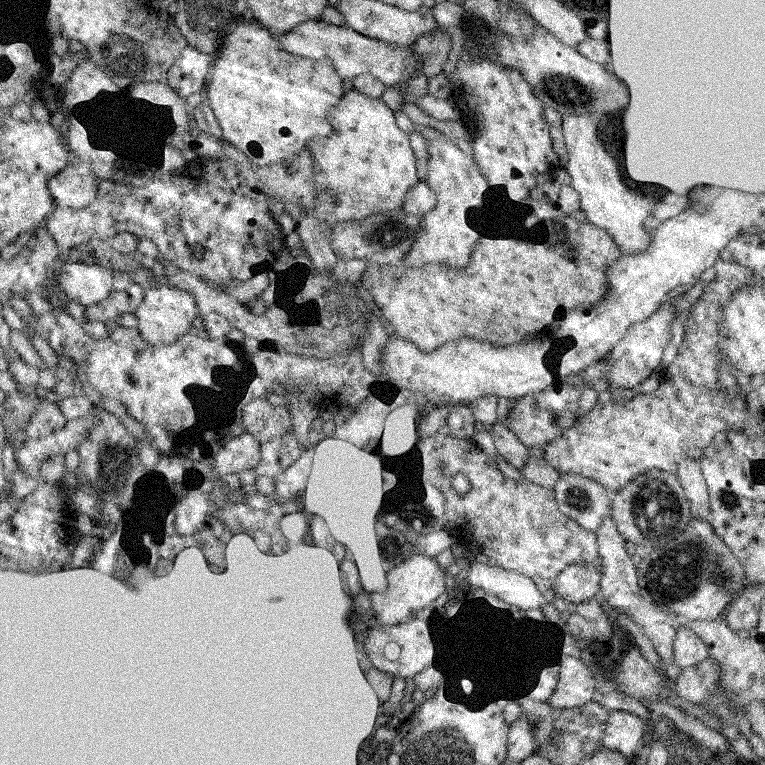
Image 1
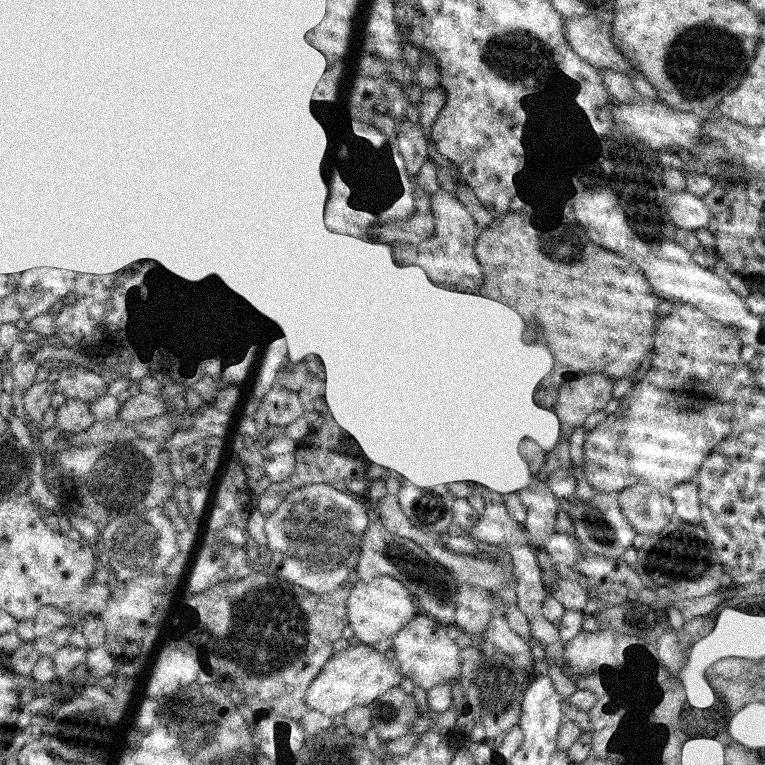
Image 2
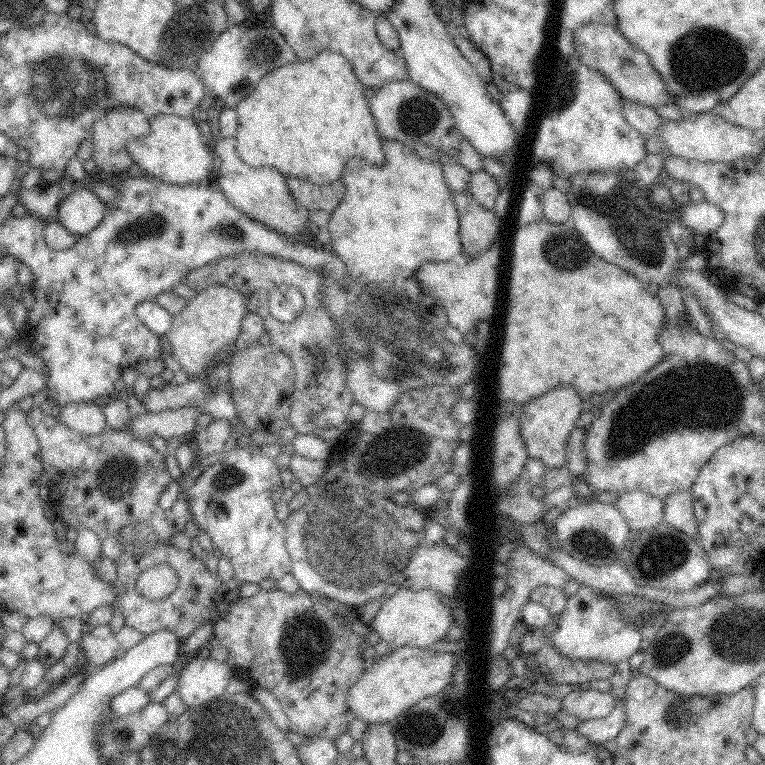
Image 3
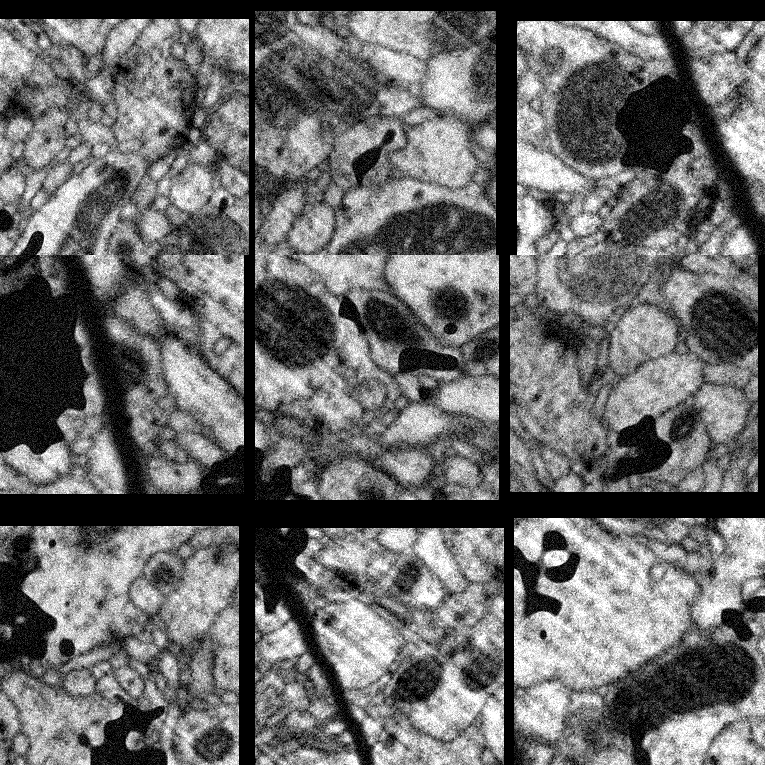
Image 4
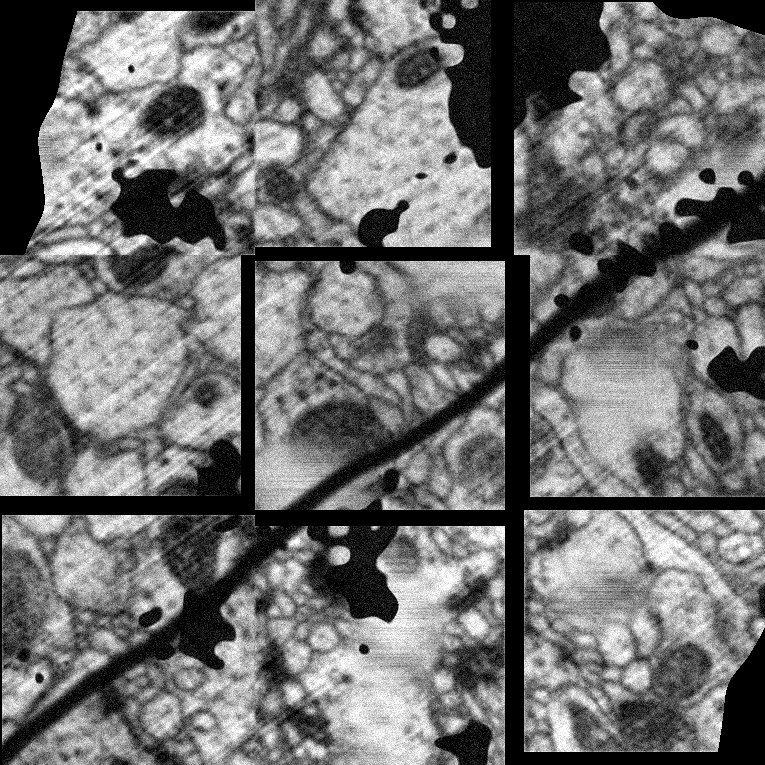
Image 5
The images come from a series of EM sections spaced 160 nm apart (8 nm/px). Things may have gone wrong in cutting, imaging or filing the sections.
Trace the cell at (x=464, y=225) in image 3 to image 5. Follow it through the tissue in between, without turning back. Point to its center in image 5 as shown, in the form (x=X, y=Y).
(x=262, y=222)

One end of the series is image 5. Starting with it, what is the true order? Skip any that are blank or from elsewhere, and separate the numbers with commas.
5, 4, 3, 2, 1

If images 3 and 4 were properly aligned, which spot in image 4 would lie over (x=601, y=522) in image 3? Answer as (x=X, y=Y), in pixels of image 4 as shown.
(x=341, y=552)

